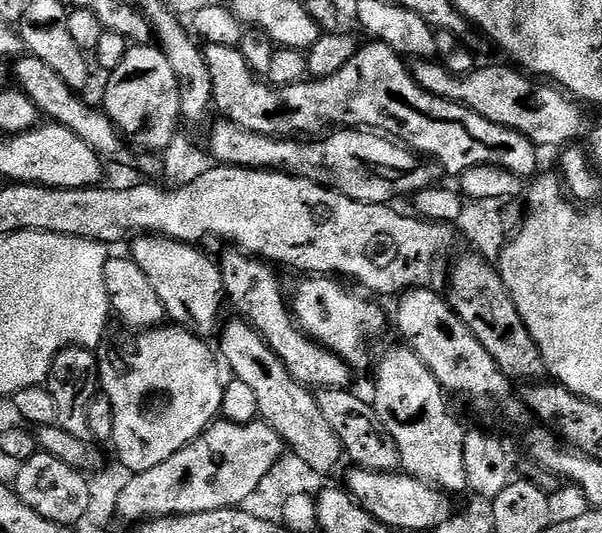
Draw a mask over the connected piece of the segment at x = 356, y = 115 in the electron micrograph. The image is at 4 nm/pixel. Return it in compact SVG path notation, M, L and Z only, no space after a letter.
M368 42L365 48L364 45L357 47L354 58L342 70L321 80L308 78L281 88L258 78L239 47L210 44L204 48L204 57L210 68L215 111L220 111L219 115L231 124L251 132L300 138L305 134L327 133L333 126L383 130L395 134L421 157L437 160L452 178L459 178L474 166L498 166L521 178L531 177L537 171L537 145L506 126L498 126L498 122L482 118L482 114L463 104L426 94L414 82L409 65L400 53L385 44Z

